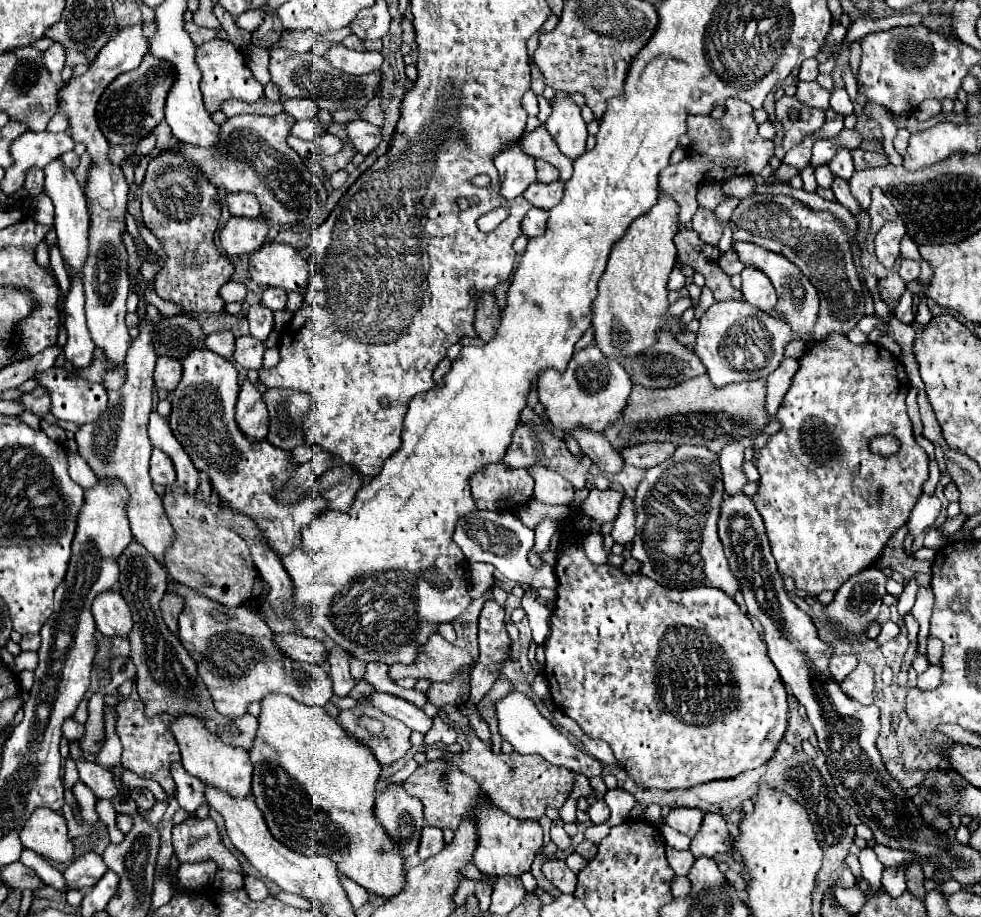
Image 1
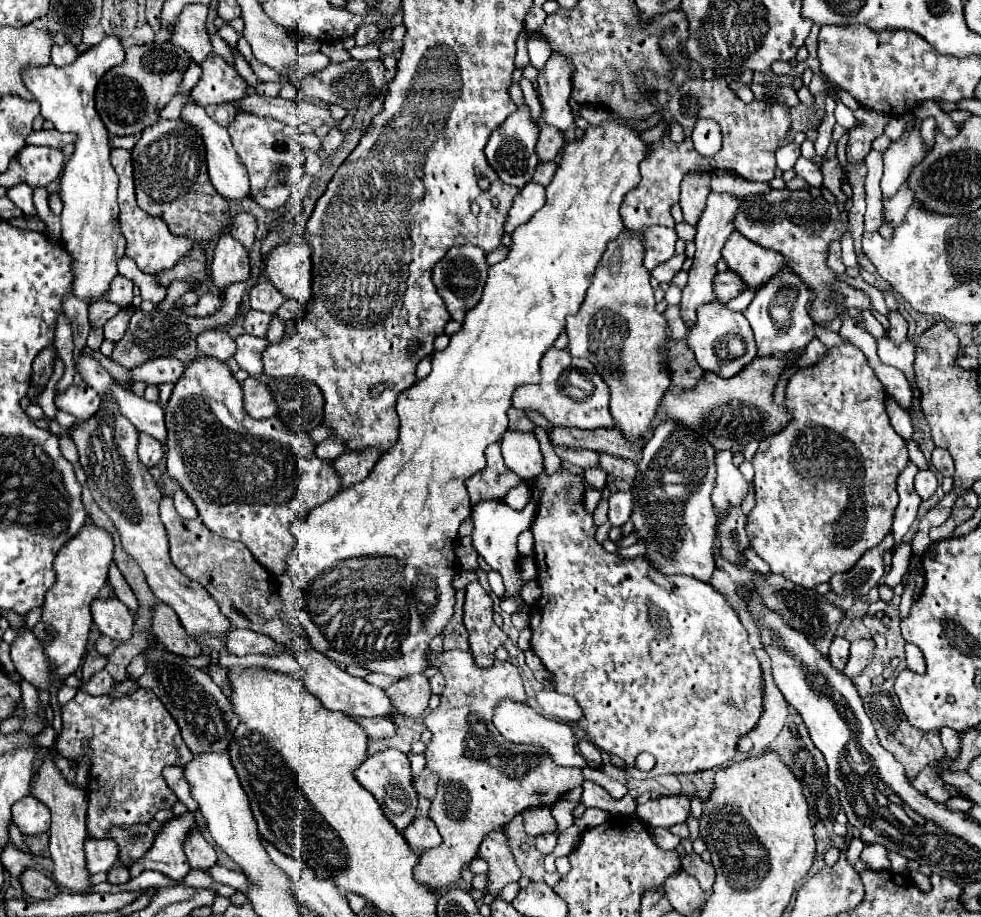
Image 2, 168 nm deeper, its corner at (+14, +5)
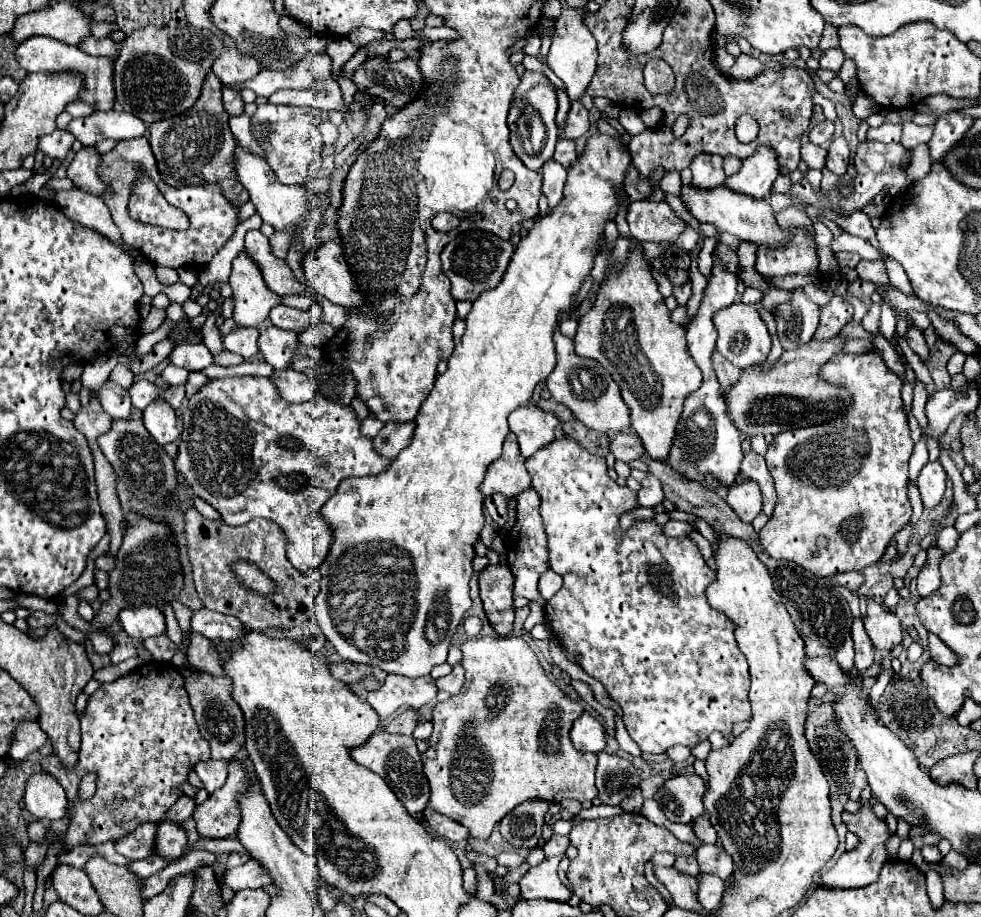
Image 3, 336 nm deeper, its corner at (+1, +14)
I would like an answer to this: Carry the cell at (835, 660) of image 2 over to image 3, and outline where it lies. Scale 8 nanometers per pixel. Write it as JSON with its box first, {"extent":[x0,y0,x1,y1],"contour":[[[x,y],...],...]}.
{"extent":[851,618,873,672],"contour":[[[857,618],[851,628],[851,636],[855,642],[855,670],[863,672],[873,664],[873,644],[863,628],[863,620]]]}

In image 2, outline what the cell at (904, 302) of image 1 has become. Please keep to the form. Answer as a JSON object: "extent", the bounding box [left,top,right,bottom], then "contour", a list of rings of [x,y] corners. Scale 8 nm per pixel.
{"extent":[888,311,908,343],"contour":[[[890,311],[888,315],[890,321],[890,329],[888,329],[888,337],[894,343],[902,343],[906,341],[906,333],[908,333],[908,321],[898,313],[898,311]]]}

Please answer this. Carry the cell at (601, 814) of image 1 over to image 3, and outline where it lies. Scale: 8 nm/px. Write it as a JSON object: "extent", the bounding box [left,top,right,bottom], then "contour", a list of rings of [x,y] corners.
{"extent":[595,752,639,804],"contour":[[[599,752],[595,786],[603,804],[619,804],[635,786],[639,786],[639,782],[637,770],[629,760]]]}

